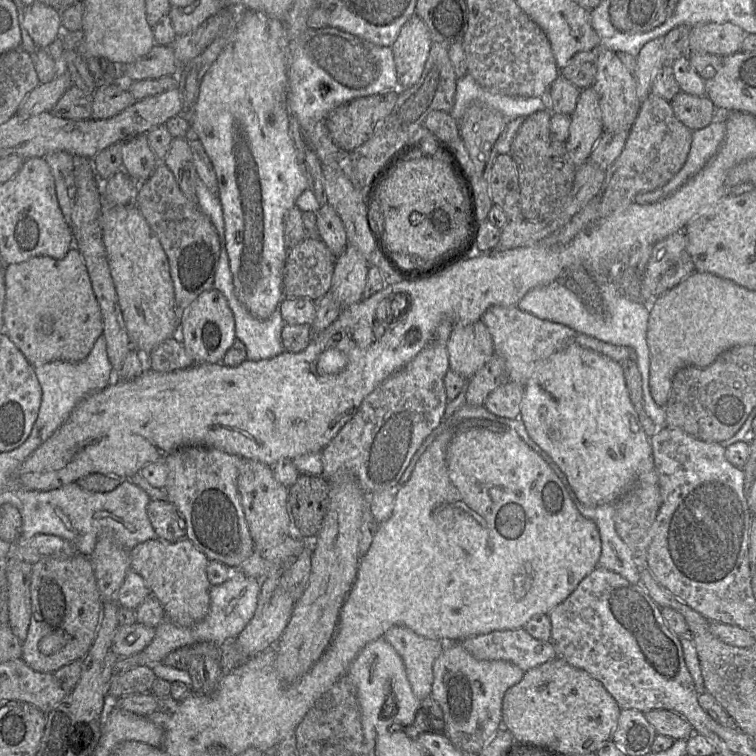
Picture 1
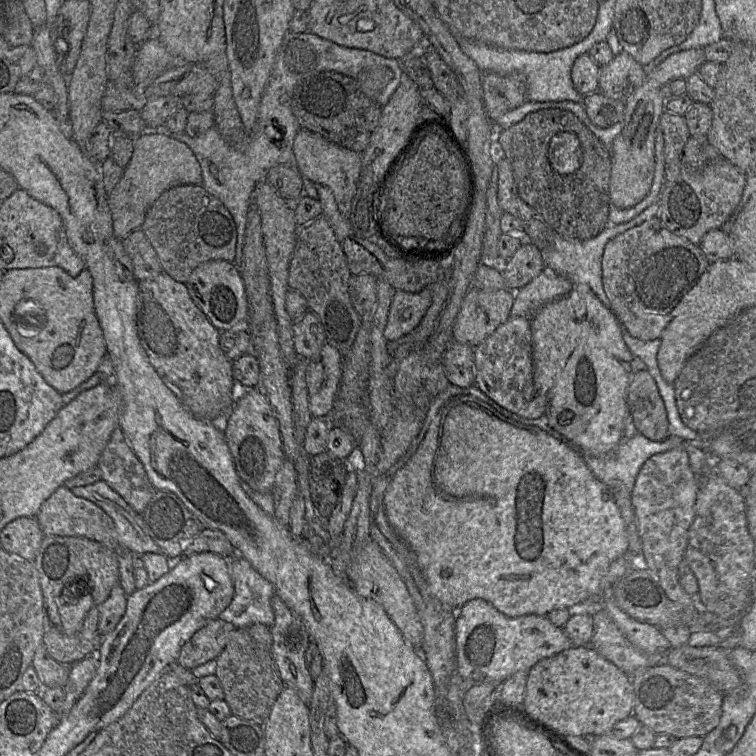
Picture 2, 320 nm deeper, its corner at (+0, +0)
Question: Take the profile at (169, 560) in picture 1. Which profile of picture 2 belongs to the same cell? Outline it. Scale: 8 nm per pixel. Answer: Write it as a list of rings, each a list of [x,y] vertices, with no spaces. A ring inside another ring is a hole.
[[[64,485],[45,500],[35,516],[45,536],[85,537],[115,551],[119,546],[112,519],[93,502],[75,496]]]

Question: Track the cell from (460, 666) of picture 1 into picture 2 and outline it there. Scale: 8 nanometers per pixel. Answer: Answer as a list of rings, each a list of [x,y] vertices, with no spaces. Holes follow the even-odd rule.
[[[483,599],[470,600],[456,611],[455,653],[457,673],[466,682],[466,690],[473,685],[482,683],[503,683],[513,674],[519,671],[529,672],[539,661],[570,648],[572,648],[572,642],[564,630],[554,626],[547,616],[531,614],[509,618]]]

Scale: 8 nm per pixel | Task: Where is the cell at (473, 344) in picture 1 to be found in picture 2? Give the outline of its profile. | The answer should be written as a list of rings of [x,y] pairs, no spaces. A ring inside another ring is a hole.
[[[470,288],[452,327],[452,341],[472,348],[483,343],[511,317],[515,292]]]

